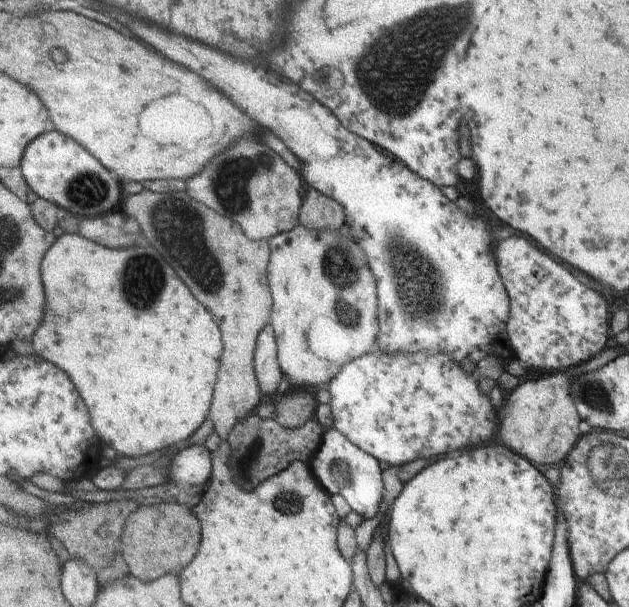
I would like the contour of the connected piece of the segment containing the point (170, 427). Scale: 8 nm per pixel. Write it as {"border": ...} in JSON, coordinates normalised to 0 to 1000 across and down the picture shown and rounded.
{"border":[[[100,384],[89,394],[83,410],[70,423],[65,443],[78,512],[73,511],[72,532],[65,534],[51,558],[56,585],[65,585],[73,596],[78,595],[95,605],[116,626],[129,654],[141,669],[153,715],[167,727],[167,731],[180,736],[188,751],[213,755],[256,743],[262,736],[275,736],[288,727],[297,727],[323,700],[323,694],[335,684],[350,601],[356,588],[356,562],[353,545],[343,527],[339,526],[335,514],[307,489],[300,473],[288,463],[281,446],[259,427],[256,415],[246,414],[246,409],[232,399],[207,409],[183,410],[162,405],[126,386]]]}

